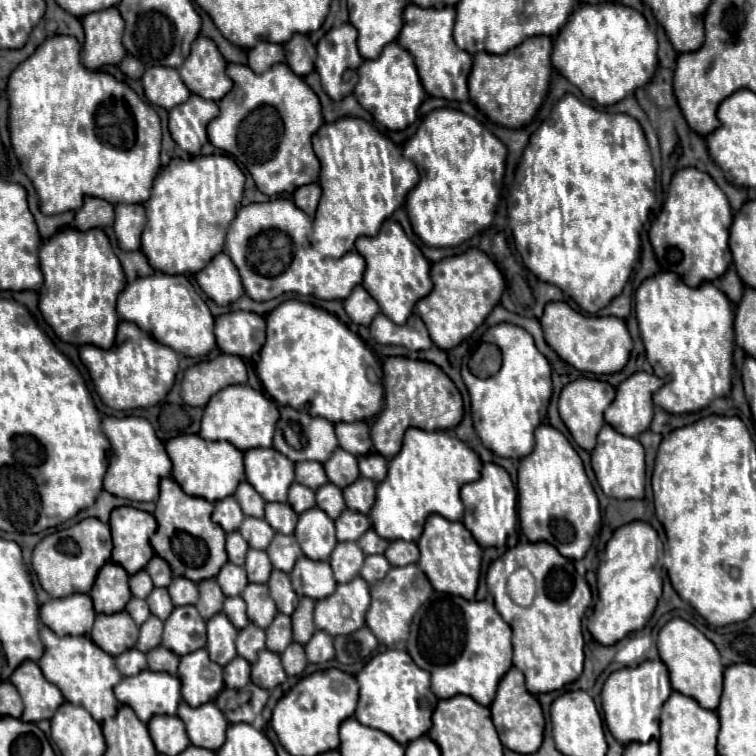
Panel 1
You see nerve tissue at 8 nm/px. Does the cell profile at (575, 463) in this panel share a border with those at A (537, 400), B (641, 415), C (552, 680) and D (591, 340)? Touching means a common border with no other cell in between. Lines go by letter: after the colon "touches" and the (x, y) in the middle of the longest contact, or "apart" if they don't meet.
A: touches (534, 440)
B: apart
C: touches (553, 546)
D: apart

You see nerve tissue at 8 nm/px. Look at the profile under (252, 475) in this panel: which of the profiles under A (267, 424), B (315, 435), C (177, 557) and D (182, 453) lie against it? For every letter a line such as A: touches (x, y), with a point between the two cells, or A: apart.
A: touches (257, 447)
B: touches (283, 455)
C: apart
D: touches (243, 465)

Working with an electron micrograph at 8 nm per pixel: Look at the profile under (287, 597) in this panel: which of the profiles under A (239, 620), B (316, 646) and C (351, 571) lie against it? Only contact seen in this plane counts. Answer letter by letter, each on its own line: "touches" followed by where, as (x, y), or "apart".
A: apart
B: apart
C: apart

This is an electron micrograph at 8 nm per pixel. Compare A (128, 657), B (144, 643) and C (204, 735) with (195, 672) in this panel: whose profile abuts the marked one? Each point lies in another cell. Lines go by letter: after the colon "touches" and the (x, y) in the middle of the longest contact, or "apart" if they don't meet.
A: apart
B: apart
C: touches (197, 705)

